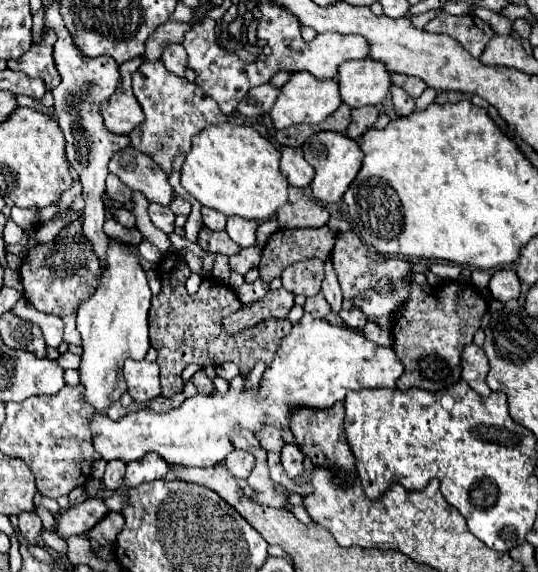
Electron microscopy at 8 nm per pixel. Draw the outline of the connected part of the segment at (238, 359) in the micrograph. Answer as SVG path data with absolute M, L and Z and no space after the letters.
M175 254L163 256L159 270L163 276L161 292L153 296L148 321L151 346L159 354L157 364L161 368L161 396L165 398L183 390L181 372L187 364L198 364L202 368L205 365L219 366L223 362L235 362L243 372L249 372L259 360L269 364L273 360L273 352L279 348L281 336L291 332L289 320L277 322L269 318L255 328L231 336L221 326L223 316L241 308L241 302L231 288L225 288L215 280L203 280L197 294L187 294L185 282L191 276L191 270L185 260Z

